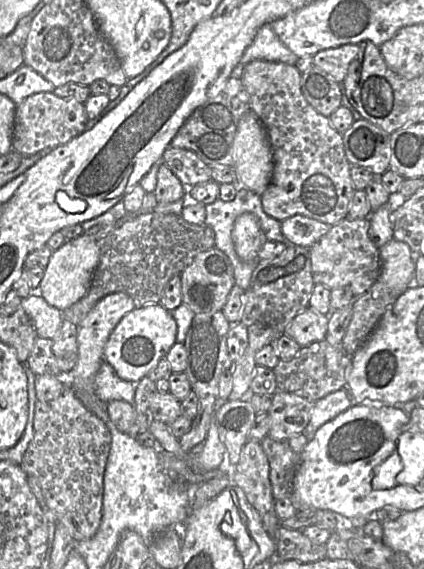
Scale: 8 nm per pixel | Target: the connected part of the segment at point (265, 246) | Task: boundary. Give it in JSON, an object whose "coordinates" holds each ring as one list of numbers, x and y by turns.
{"coordinates":[[251,212,240,214,231,232,235,251,243,261,272,259,281,254,286,245,267,240,257,216]]}

